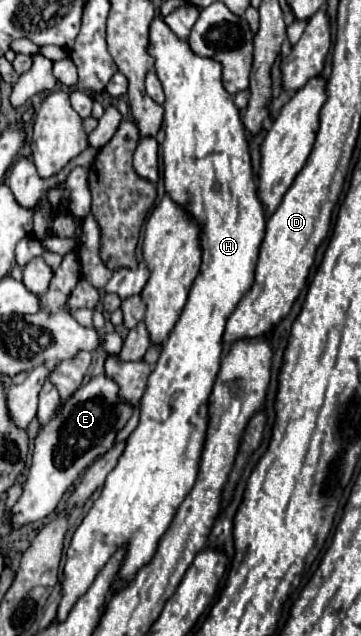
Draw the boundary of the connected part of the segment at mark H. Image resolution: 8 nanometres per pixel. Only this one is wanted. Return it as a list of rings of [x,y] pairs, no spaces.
[[[155,16],[149,28],[149,56],[155,60],[155,72],[165,90],[165,142],[163,148],[163,176],[165,188],[177,204],[187,206],[189,214],[197,218],[203,226],[201,246],[203,246],[203,264],[201,272],[193,282],[187,304],[171,330],[155,370],[147,380],[147,390],[141,398],[141,420],[135,432],[127,438],[125,452],[121,454],[117,466],[105,480],[101,496],[95,500],[89,514],[83,518],[79,528],[73,534],[71,546],[67,550],[65,562],[65,580],[63,580],[63,600],[57,610],[57,620],[65,620],[73,604],[85,590],[93,584],[97,572],[107,564],[107,560],[117,552],[119,546],[127,544],[125,566],[121,566],[119,578],[125,580],[129,574],[135,574],[157,548],[173,510],[181,504],[181,498],[189,492],[197,478],[197,466],[201,462],[201,450],[205,444],[205,430],[209,424],[209,406],[207,400],[211,395],[214,382],[220,370],[223,352],[223,332],[229,316],[233,314],[237,302],[245,296],[249,286],[253,286],[253,270],[257,264],[257,250],[261,238],[265,236],[265,212],[257,196],[257,184],[253,180],[251,156],[247,144],[247,132],[241,122],[239,108],[235,106],[233,96],[225,90],[221,82],[221,64],[213,58],[199,56],[191,50],[187,40],[181,40],[165,22],[163,16]]]

